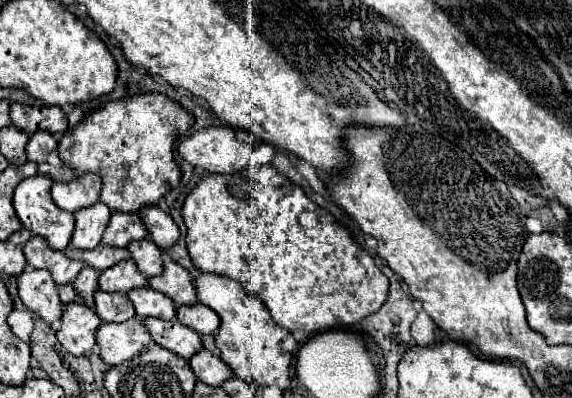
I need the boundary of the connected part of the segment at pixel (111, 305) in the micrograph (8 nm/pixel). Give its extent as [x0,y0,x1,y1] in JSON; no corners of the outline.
[96,291,134,323]

